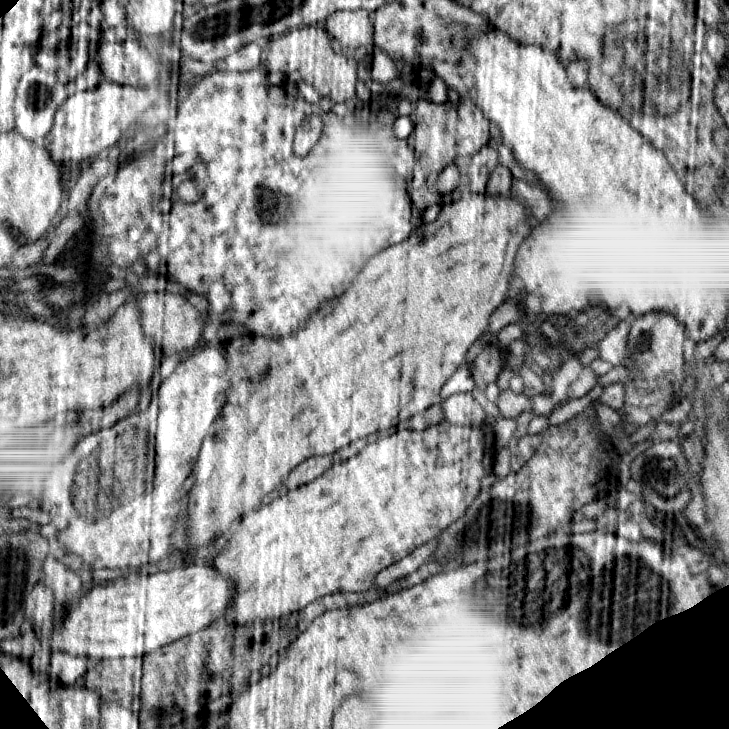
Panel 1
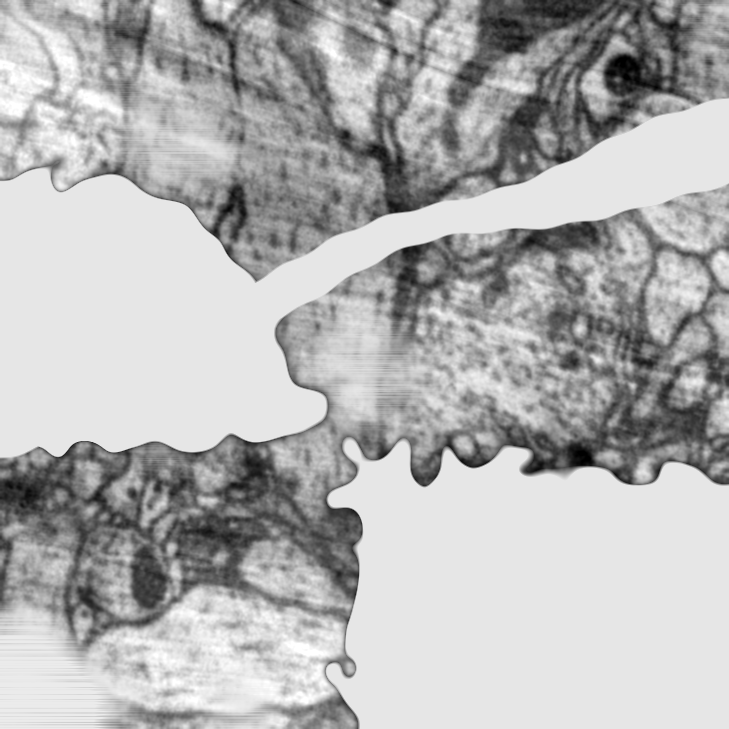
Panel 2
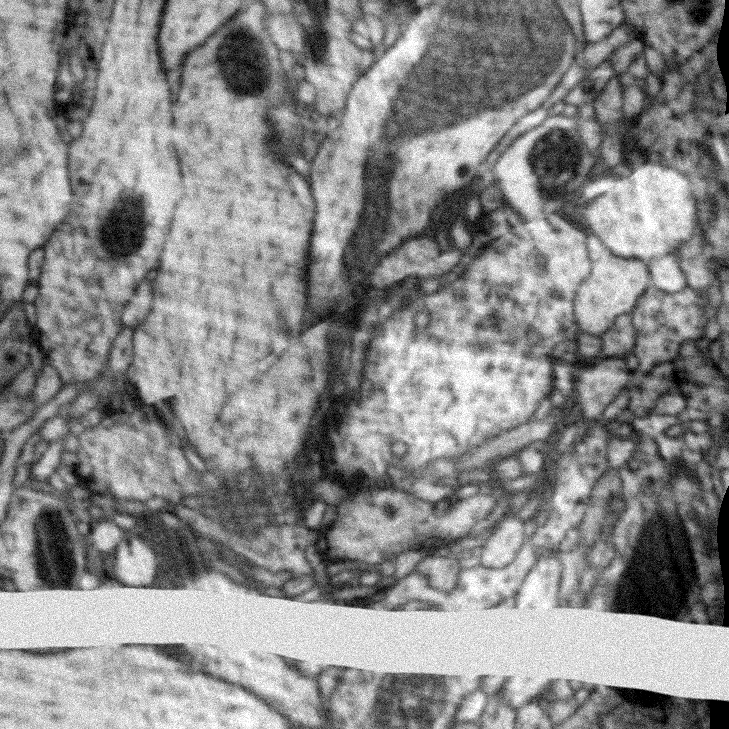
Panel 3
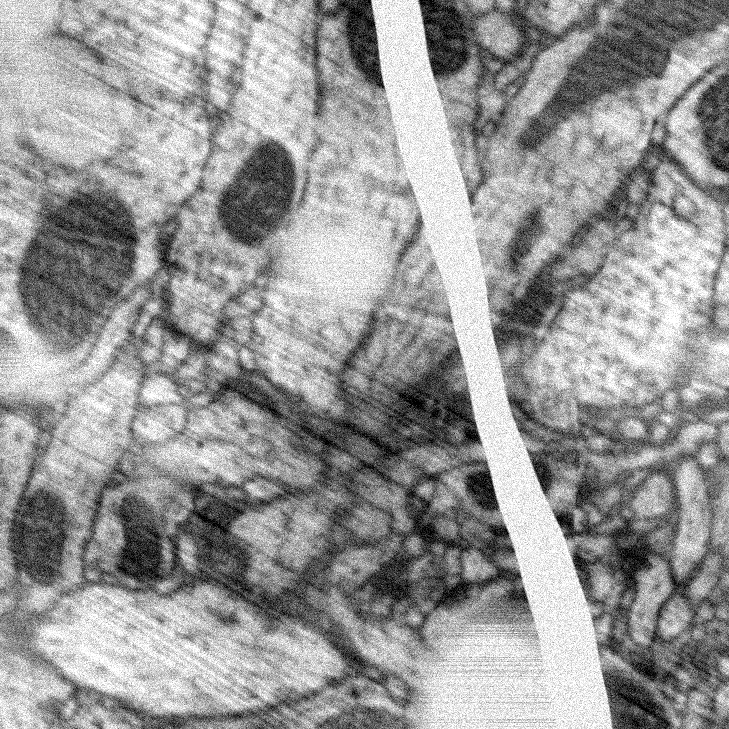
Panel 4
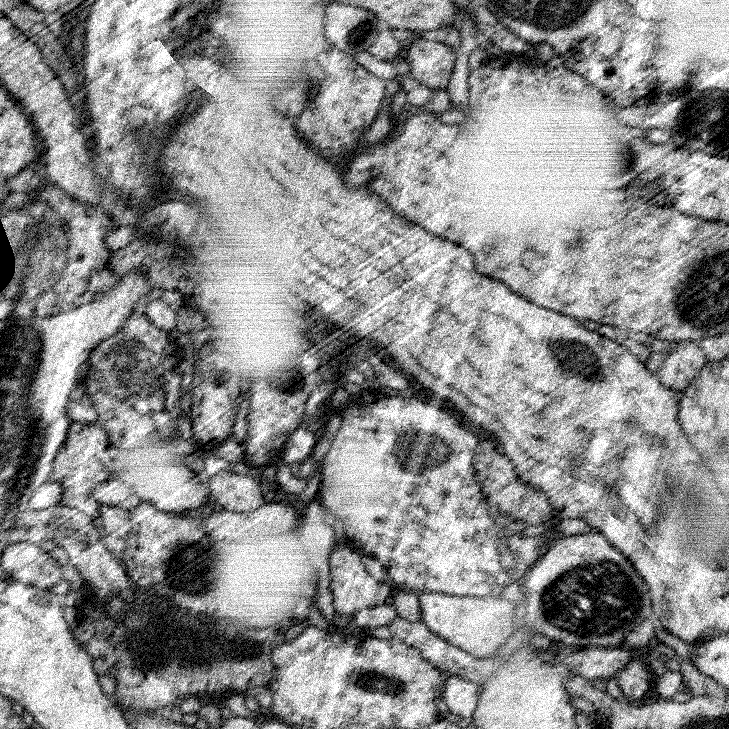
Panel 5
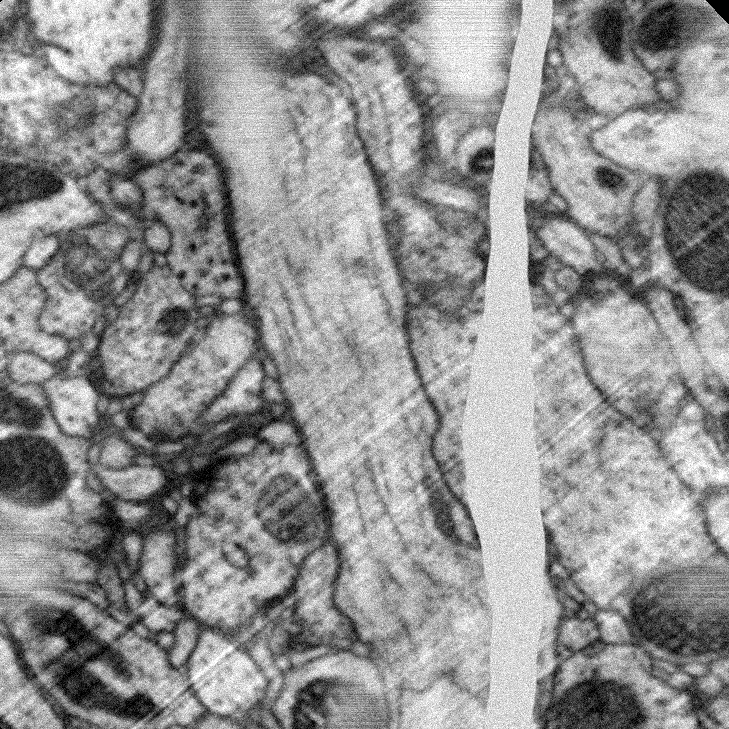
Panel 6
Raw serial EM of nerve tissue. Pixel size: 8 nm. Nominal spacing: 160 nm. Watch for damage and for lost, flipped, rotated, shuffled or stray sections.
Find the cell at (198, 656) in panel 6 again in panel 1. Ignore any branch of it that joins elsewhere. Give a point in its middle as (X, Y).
(88, 123)

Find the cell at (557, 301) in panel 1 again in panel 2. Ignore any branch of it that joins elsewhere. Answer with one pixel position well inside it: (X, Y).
(279, 568)

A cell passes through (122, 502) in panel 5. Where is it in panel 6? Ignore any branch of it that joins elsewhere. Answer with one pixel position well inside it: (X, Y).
(26, 368)

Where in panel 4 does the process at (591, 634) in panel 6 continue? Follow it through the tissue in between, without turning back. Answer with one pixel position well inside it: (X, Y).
(497, 35)

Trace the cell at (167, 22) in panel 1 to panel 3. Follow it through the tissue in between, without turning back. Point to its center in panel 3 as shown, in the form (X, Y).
(662, 378)

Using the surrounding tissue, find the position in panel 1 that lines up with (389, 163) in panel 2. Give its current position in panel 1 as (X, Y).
(184, 383)

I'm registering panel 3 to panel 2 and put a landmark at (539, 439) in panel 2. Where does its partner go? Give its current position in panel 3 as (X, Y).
(464, 462)

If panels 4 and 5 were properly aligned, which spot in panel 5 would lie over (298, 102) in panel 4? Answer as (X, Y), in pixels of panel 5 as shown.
(656, 186)

